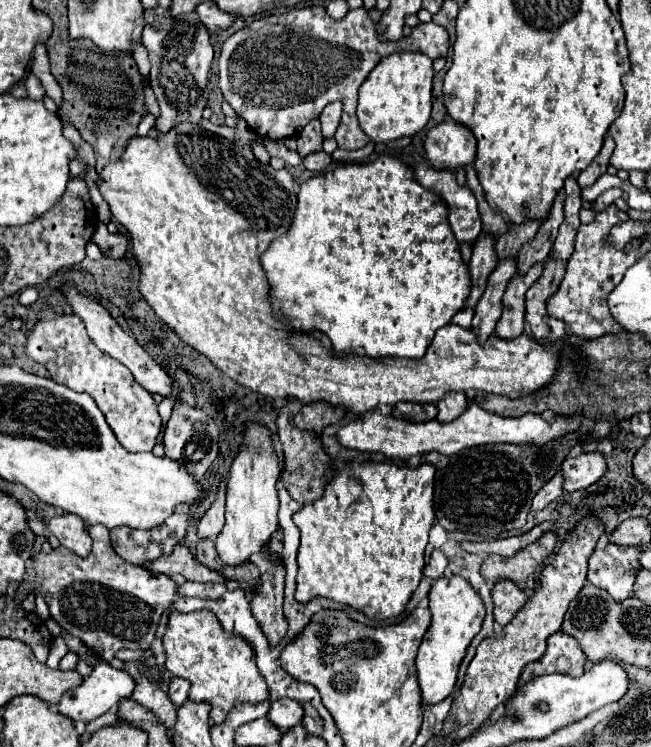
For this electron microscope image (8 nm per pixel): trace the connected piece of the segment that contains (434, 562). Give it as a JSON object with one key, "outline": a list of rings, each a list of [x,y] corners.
{"outline":[[[434,549],[432,557],[430,557],[430,561],[428,561],[428,565],[424,567],[424,571],[422,571],[422,573],[424,573],[424,577],[430,577],[430,579],[440,579],[440,577],[444,575],[446,565],[448,565],[448,559],[442,555],[442,551]]]}

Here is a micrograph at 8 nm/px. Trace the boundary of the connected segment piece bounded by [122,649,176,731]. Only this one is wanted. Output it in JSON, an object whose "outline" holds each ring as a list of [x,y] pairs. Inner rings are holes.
{"outline":[[[144,651],[142,661],[126,661],[122,671],[132,675],[136,687],[132,699],[150,709],[170,731],[176,723],[176,705],[168,699],[166,691],[172,675],[164,665],[158,665],[152,651]]]}

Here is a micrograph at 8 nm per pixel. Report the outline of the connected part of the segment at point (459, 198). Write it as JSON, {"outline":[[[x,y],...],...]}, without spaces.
{"outline":[[[412,165],[416,173],[416,181],[430,191],[436,191],[440,199],[448,207],[448,223],[452,227],[454,237],[460,243],[474,243],[480,235],[482,223],[476,207],[476,199],[468,187],[460,187],[456,183],[454,171],[436,171],[430,165]]]}

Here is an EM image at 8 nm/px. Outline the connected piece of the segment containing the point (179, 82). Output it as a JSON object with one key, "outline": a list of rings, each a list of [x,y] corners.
{"outline":[[[156,5],[144,11],[144,31],[142,45],[148,49],[148,57],[152,63],[150,85],[160,103],[160,117],[156,119],[156,129],[160,133],[168,133],[174,125],[182,121],[198,123],[202,119],[202,111],[208,103],[208,73],[214,59],[214,49],[210,43],[210,33],[200,23],[196,13],[186,13],[186,19],[176,19],[168,9]]]}

